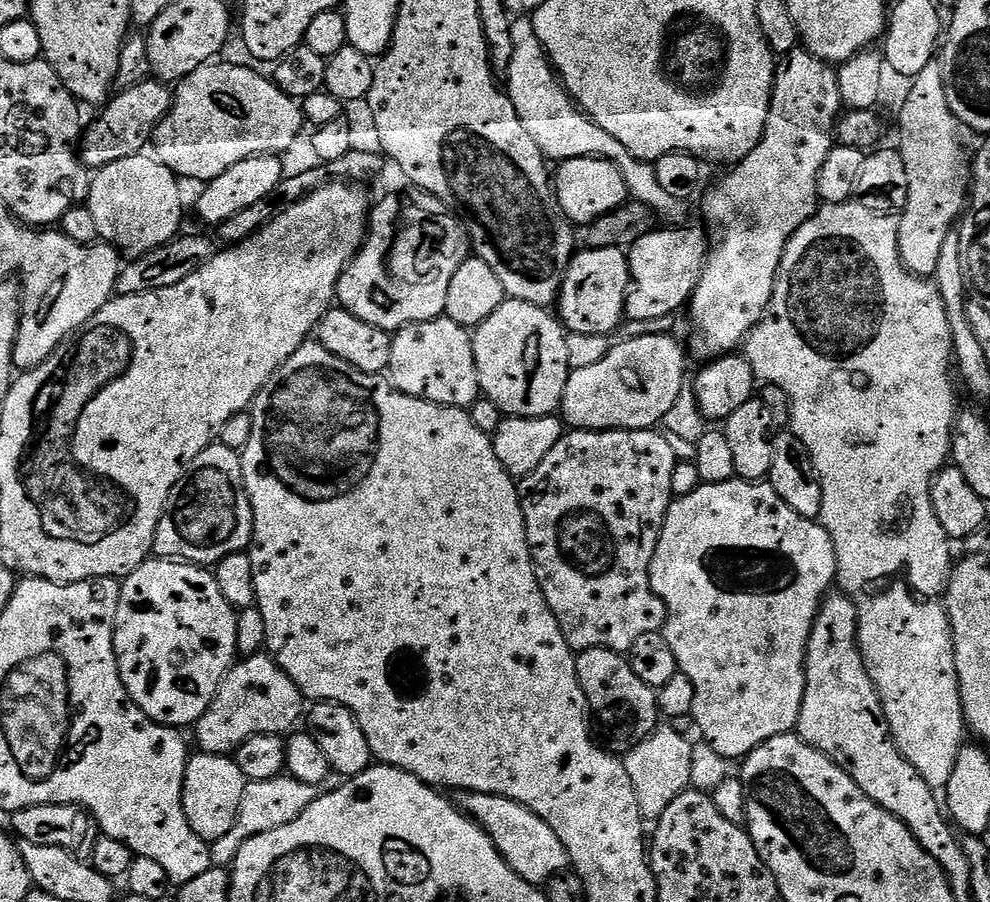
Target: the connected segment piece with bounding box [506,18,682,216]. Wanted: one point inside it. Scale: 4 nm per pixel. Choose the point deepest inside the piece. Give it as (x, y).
(561, 131)

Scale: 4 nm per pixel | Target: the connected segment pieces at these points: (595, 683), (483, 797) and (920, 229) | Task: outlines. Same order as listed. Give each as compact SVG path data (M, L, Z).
M591 648L579 653L576 658L578 682L584 688L586 702L589 706L591 717L598 722L594 730L594 738L600 747L612 755L627 755L634 746L640 745L646 737L651 736L660 724L659 704L653 689L648 688L638 674L628 664L627 659L619 652L612 652L609 648Z
M460 792L458 807L466 816L472 817L481 828L484 829L494 842L494 846L502 854L502 858L528 884L537 886L547 885L549 880L561 875L569 867L568 851L566 846L526 806L514 802L510 798L502 798L494 794L482 794L481 792Z
M933 62L930 66L926 66L926 70L922 70L922 74L915 76L911 84L912 89L909 90L908 97L905 98L904 105L900 108L898 151L904 157L904 169L908 175L906 185L908 201L904 204L904 213L899 213L898 216L900 258L909 272L915 272L917 276L932 278L936 275L938 254L942 254L942 242L946 242L958 217L966 208L966 197L970 192L970 152L968 156L963 142L960 141L962 125L954 118L946 102L946 90L939 63Z

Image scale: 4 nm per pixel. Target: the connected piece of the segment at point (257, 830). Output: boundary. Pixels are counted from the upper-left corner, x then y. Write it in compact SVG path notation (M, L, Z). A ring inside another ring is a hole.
M287 774L269 780L247 781L242 794L242 806L238 810L238 818L234 826L223 838L211 841L213 865L217 868L228 868L236 861L238 850L242 850L242 846L250 842L250 838L258 834L266 834L270 830L278 830L278 826L290 826L290 822L301 816L320 795L322 792L317 785L298 782Z

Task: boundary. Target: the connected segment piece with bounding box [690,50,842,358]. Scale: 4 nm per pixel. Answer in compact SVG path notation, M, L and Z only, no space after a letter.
M797 50L789 52L776 65L776 81L772 87L772 101L770 102L770 110L766 118L766 126L762 138L758 142L758 146L754 146L754 150L750 150L750 154L745 160L739 164L731 165L727 169L728 172L720 181L717 182L716 188L712 188L708 192L708 197L704 200L704 220L708 223L706 227L706 243L708 246L708 254L704 261L704 269L700 275L700 285L692 292L690 301L690 309L692 308L692 324L696 327L696 332L700 336L696 336L692 340L692 344L701 352L702 355L708 356L704 358L715 358L718 356L726 356L735 353L737 349L743 345L748 338L748 333L752 331L752 327L764 317L764 311L768 309L770 298L774 294L774 286L776 285L776 276L780 273L780 263L784 257L784 247L788 244L789 238L797 232L800 227L806 223L812 213L818 207L818 197L816 194L816 179L822 170L822 162L828 157L829 150L834 147L834 140L830 133L836 127L836 121L841 115L842 105L840 95L838 94L838 78L836 77L836 68L827 60L819 60L814 53L807 50Z

